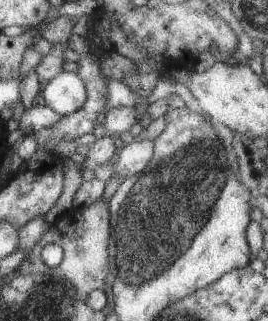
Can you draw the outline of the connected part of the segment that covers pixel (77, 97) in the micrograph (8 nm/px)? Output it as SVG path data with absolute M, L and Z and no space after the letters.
M59 72L40 91L44 104L61 117L79 109L86 98L86 89L75 72Z

